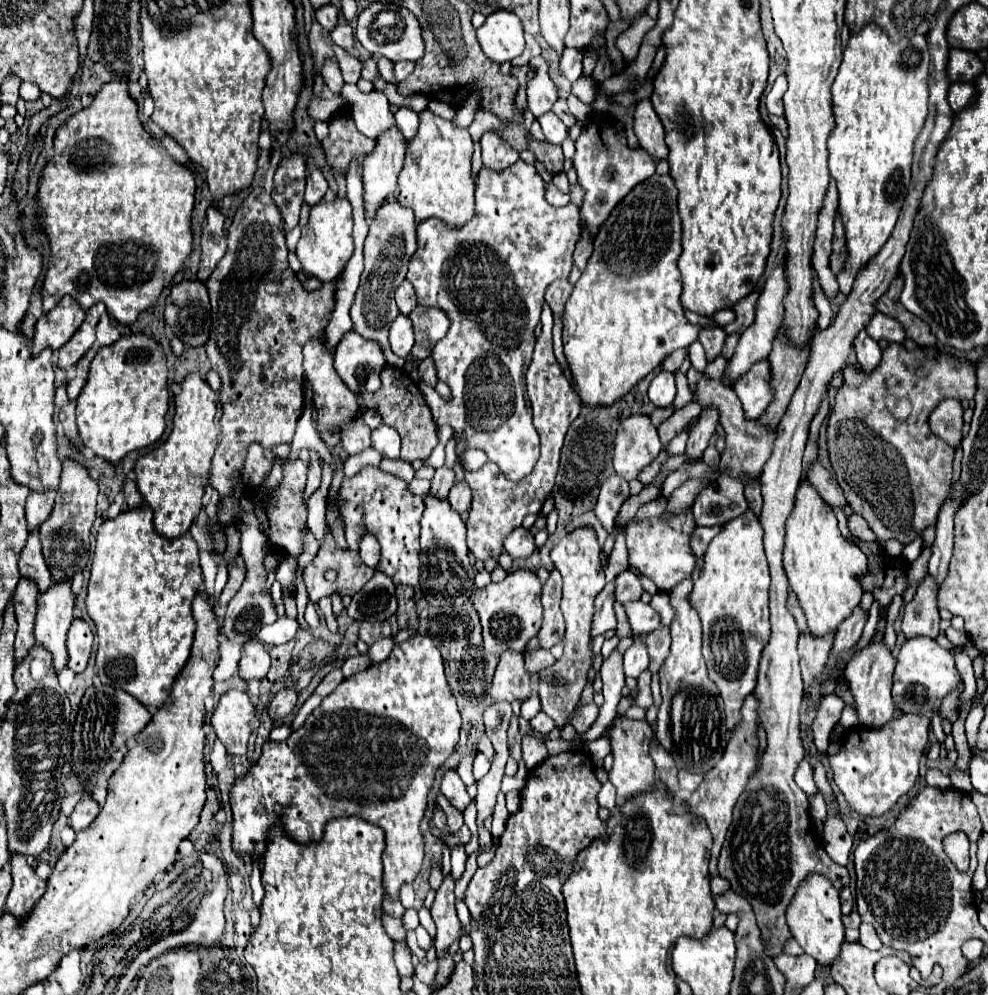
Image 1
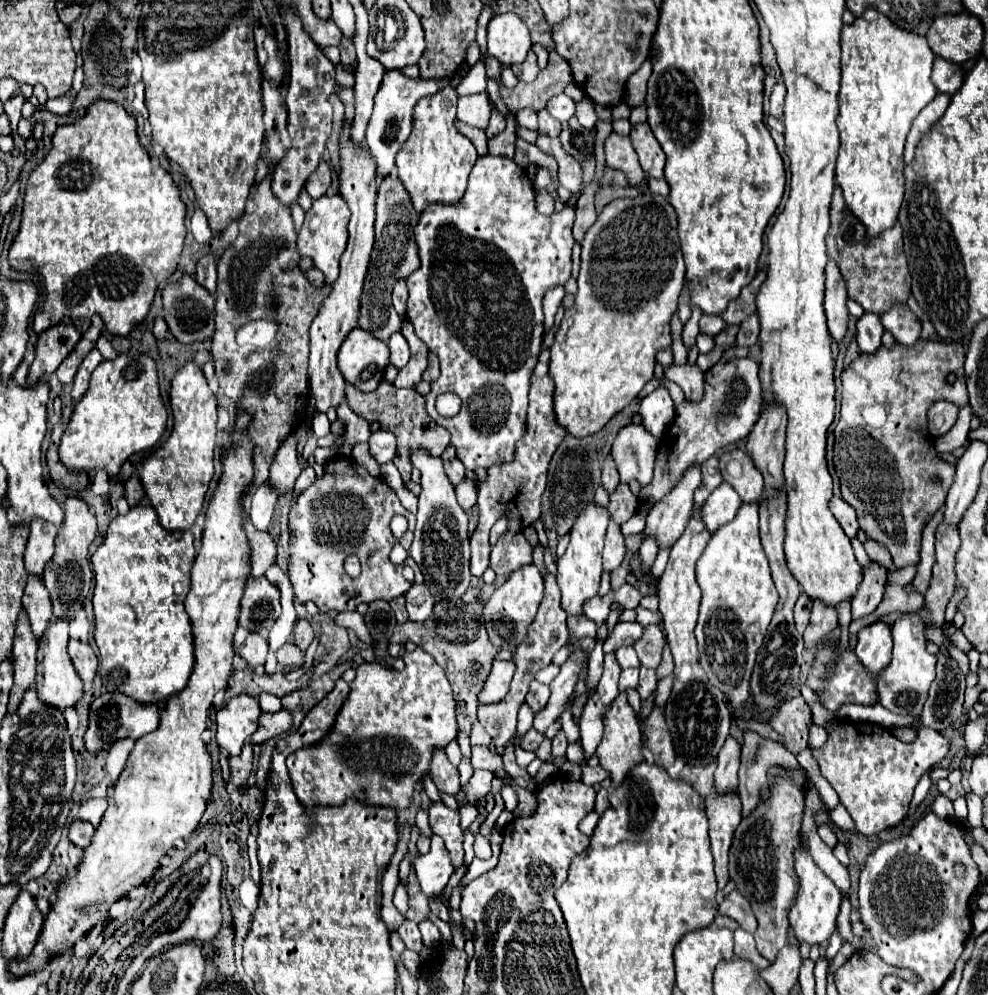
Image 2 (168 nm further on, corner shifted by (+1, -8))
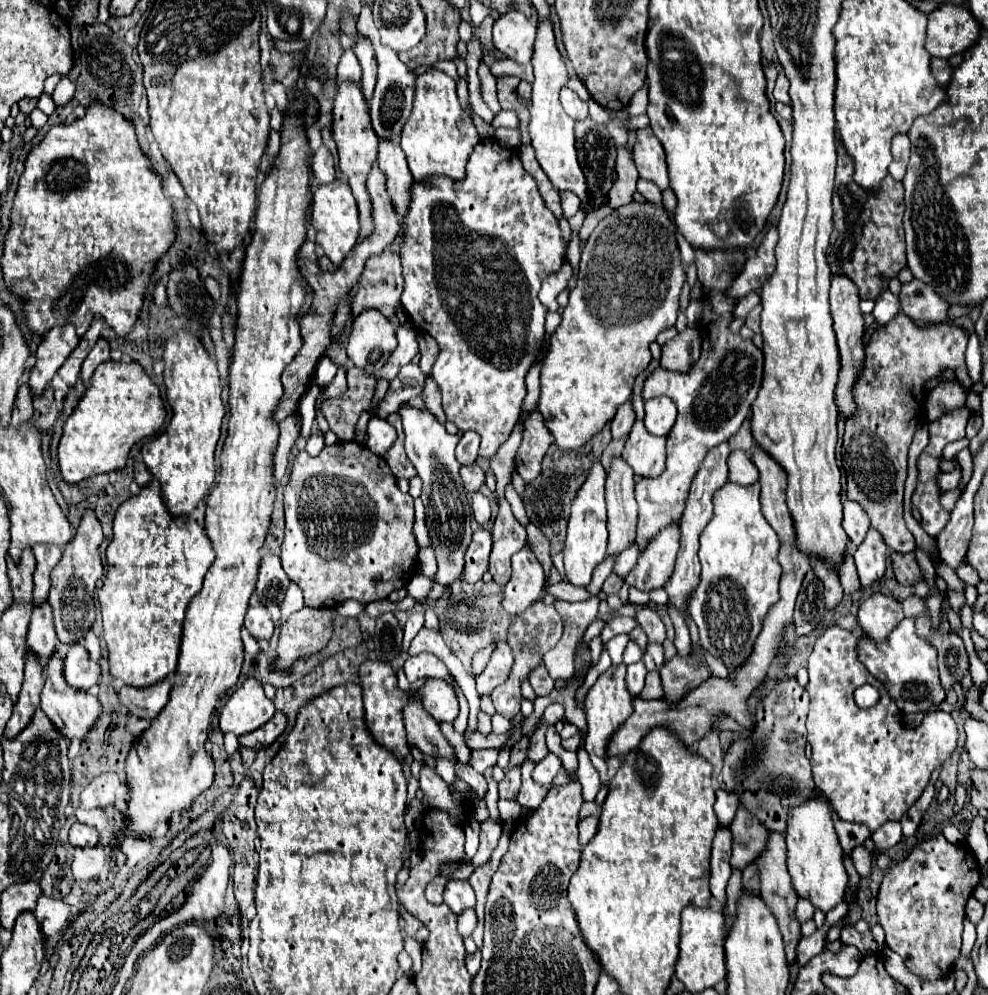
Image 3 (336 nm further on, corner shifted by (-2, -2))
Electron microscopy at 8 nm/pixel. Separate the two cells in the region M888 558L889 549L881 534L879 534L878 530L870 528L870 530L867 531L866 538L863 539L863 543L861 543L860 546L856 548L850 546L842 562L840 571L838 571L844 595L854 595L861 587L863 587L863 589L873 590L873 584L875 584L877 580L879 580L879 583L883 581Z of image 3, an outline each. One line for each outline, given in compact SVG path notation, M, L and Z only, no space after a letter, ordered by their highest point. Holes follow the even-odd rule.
M870 528L863 543L854 549L854 563L863 589L873 590L873 584L883 581L889 549L878 530Z
M850 546L847 555L842 562L840 571L838 571L841 586L844 590L844 595L854 595L861 589L861 583L858 577L858 572L855 567L853 555L855 547Z

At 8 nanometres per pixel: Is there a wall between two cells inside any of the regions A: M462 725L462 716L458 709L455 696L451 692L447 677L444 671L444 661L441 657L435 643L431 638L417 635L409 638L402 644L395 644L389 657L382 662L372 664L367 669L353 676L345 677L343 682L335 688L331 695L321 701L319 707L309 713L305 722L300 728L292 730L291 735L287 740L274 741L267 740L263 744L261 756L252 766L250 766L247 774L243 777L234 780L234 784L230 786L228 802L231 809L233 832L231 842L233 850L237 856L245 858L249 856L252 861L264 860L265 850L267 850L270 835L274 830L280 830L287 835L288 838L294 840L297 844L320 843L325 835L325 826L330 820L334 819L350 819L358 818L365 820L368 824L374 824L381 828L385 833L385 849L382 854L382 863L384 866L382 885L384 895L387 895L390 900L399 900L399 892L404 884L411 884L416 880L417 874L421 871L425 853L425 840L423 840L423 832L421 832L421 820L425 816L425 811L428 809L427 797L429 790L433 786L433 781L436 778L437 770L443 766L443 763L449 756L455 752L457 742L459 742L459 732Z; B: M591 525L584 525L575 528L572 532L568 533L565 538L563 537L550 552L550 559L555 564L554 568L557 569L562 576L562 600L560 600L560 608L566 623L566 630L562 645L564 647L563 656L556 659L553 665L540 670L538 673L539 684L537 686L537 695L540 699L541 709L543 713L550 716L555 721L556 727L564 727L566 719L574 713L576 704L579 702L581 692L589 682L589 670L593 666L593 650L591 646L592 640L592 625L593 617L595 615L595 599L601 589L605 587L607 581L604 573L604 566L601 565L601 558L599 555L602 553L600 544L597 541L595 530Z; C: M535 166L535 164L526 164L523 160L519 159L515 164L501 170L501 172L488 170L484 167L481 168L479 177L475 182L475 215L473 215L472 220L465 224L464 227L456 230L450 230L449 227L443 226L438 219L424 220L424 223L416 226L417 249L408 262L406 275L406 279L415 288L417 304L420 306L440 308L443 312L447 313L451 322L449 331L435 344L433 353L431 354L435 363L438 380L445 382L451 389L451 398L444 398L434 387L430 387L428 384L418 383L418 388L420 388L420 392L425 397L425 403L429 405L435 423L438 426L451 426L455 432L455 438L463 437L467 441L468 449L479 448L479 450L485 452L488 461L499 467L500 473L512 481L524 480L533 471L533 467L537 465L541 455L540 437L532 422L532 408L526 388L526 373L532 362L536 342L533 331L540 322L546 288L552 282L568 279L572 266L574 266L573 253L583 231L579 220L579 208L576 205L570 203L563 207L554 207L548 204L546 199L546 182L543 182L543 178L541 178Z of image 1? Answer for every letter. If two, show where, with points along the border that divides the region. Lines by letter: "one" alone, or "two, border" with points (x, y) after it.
A: one
B: one
C: one

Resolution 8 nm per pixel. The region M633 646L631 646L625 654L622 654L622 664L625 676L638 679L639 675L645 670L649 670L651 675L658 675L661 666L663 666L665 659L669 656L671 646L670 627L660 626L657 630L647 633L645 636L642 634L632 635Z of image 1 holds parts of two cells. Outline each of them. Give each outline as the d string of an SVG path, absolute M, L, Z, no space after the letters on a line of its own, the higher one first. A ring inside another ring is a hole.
M660 626L657 630L645 635L645 641L650 657L648 670L651 675L658 675L665 659L669 656L671 646L670 627Z
M642 634L632 635L633 646L631 646L625 654L622 654L622 664L625 676L638 679L639 675L648 669L650 657L645 641L645 636Z

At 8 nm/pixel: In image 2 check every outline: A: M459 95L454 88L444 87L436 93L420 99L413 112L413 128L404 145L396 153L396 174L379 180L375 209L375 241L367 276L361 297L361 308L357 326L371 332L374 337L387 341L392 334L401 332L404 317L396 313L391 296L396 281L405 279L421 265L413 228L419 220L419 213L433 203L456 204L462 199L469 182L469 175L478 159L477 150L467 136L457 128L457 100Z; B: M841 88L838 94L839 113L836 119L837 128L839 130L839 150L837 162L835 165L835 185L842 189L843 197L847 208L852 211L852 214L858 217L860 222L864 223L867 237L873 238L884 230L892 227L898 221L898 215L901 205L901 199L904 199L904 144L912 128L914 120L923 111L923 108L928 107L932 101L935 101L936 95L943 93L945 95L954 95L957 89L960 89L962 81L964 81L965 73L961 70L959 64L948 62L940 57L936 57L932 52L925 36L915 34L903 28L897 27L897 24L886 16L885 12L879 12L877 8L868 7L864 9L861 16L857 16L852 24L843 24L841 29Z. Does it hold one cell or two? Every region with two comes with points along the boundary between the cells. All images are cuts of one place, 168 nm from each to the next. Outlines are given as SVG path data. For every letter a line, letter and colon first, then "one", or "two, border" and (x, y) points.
A: two, border (396, 174), (399, 181), (406, 188), (413, 208), (418, 213)
B: two, border (936, 57), (932, 64), (930, 78), (938, 93)

